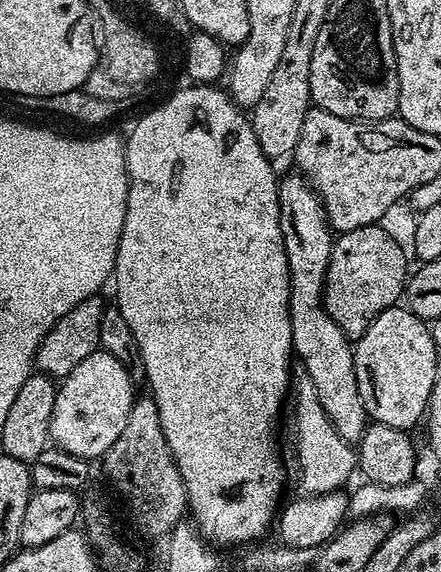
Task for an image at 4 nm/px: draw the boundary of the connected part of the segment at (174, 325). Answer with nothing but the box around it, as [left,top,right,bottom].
[114,84,294,547]

